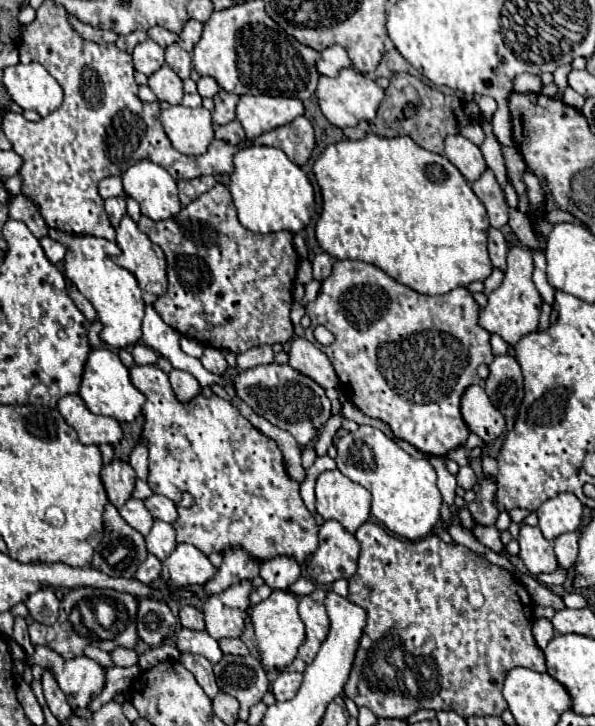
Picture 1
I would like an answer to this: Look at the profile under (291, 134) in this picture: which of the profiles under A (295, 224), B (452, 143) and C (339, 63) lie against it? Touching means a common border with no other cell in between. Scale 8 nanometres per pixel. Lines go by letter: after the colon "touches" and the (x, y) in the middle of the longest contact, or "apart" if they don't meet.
A: touches (281, 150)
B: apart
C: apart

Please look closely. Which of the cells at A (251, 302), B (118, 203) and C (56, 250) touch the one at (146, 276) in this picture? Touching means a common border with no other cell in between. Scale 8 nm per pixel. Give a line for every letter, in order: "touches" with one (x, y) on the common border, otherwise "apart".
A: touches (159, 248)
B: touches (120, 220)
C: apart

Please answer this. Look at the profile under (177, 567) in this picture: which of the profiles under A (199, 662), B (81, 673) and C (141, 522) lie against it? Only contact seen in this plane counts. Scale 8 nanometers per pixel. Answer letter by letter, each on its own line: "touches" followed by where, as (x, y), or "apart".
A: apart
B: apart
C: apart

